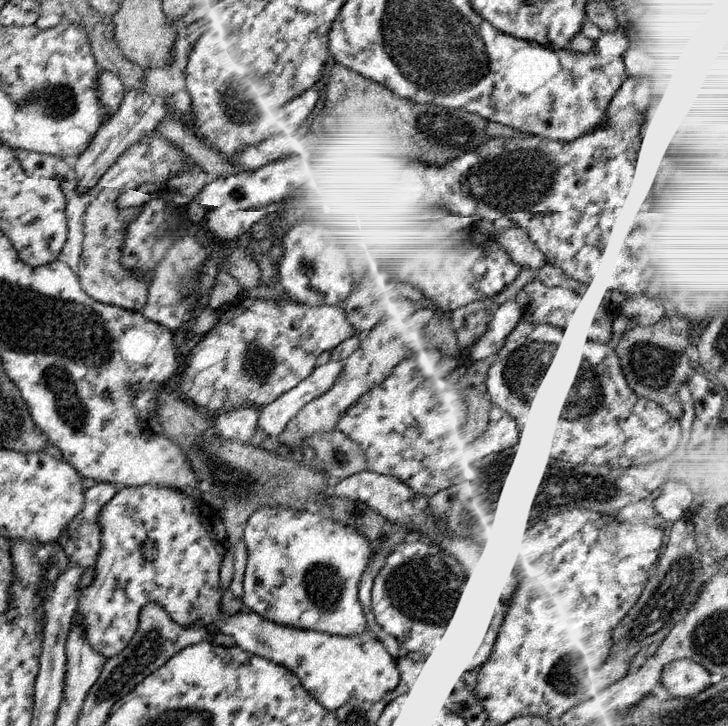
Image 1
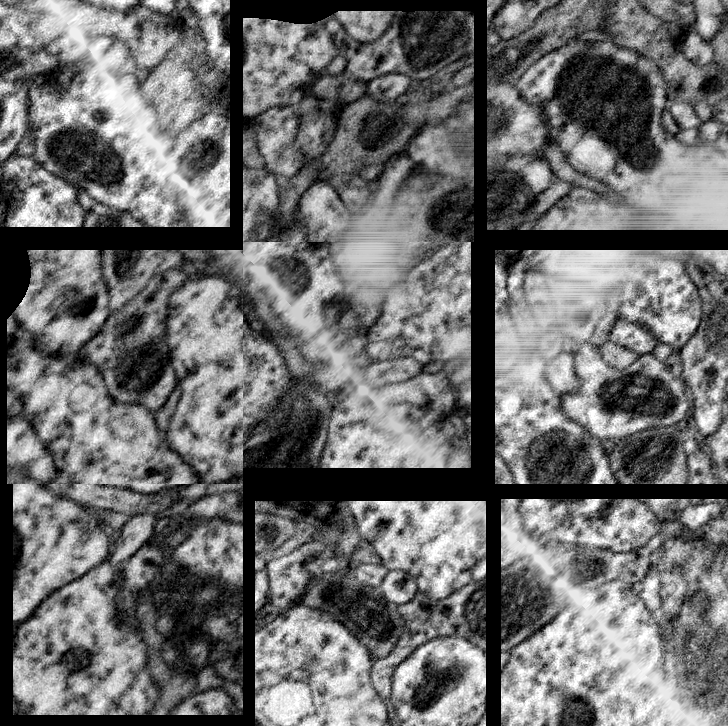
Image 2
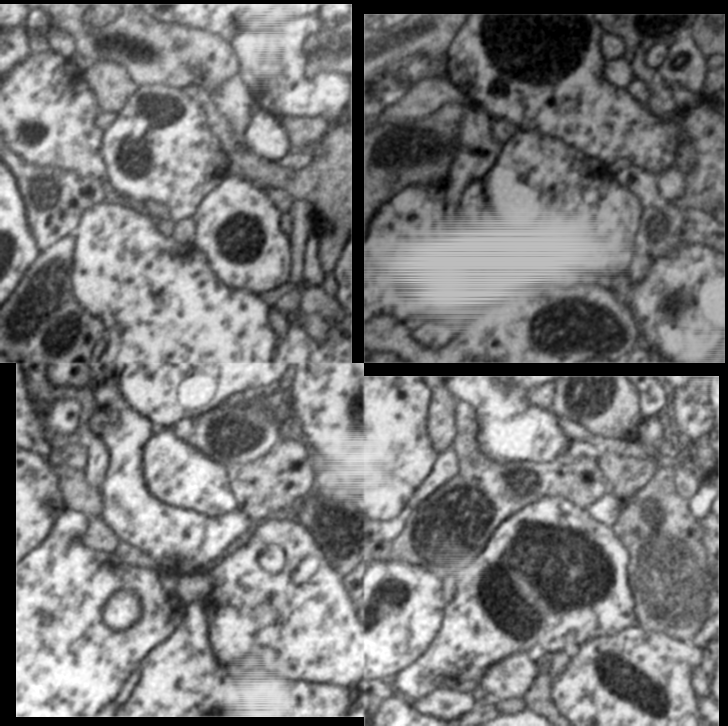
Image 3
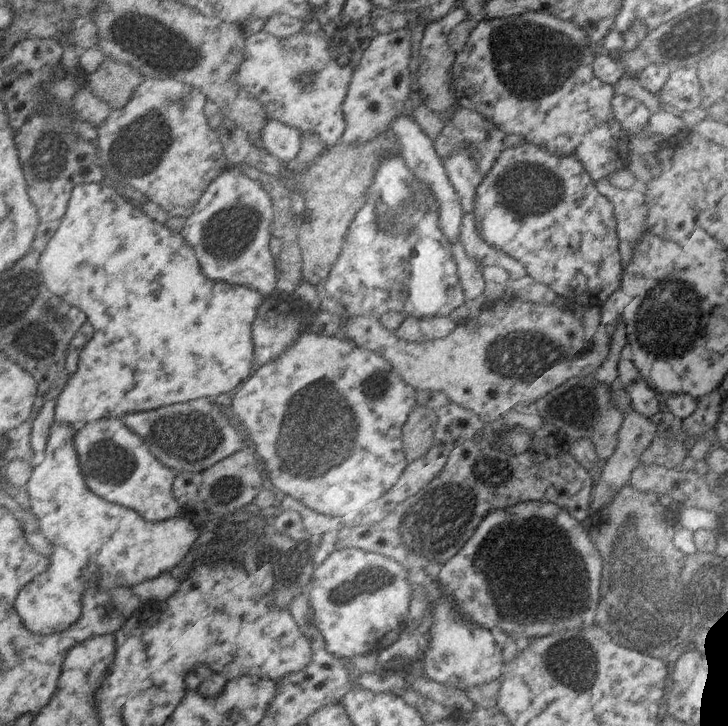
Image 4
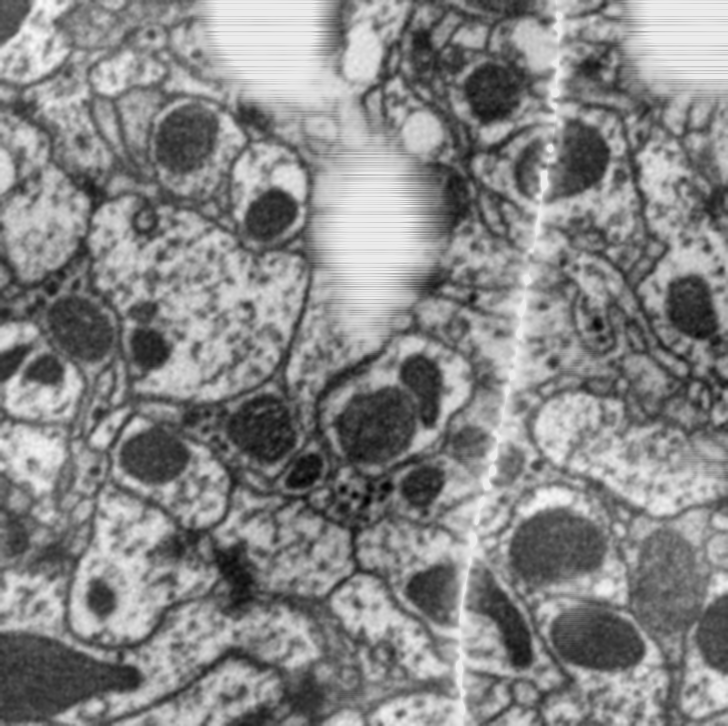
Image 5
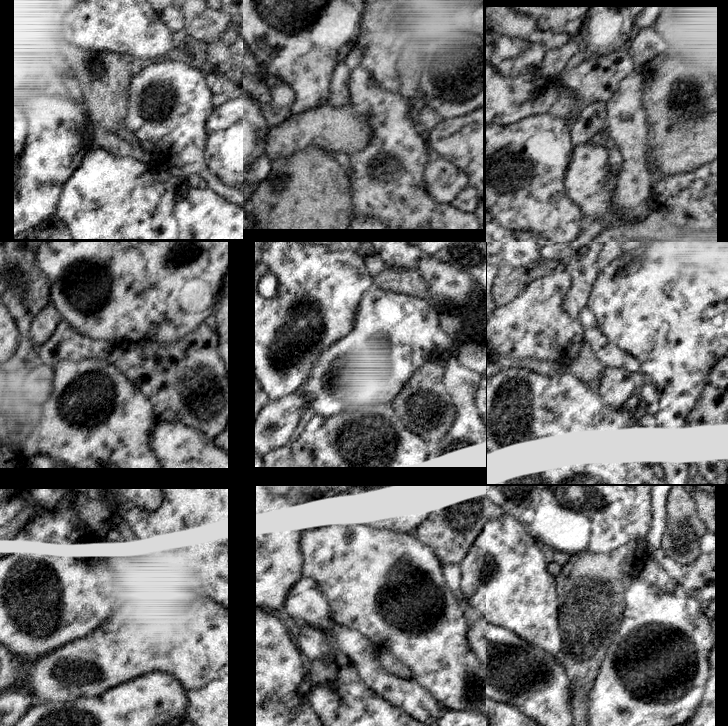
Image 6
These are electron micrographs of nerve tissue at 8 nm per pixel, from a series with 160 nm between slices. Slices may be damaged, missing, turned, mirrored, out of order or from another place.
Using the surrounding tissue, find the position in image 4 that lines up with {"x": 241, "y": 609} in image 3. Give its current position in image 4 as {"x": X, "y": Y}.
{"x": 168, "y": 618}

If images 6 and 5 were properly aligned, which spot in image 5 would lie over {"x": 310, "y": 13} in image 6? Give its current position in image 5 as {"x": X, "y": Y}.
{"x": 344, "y": 47}

